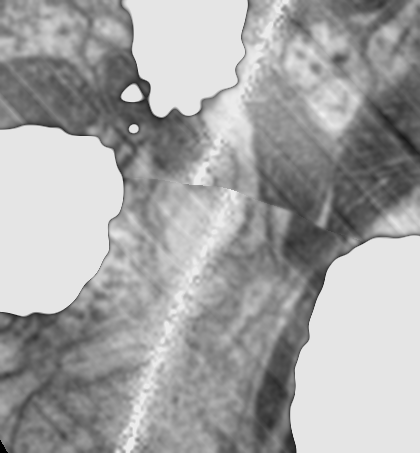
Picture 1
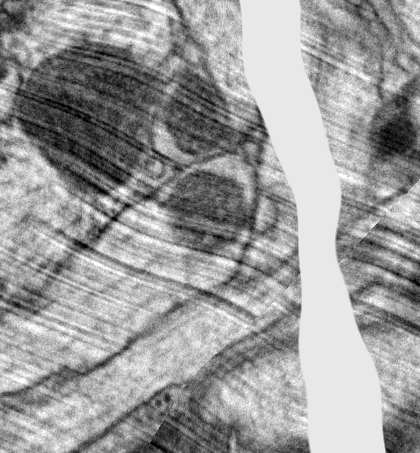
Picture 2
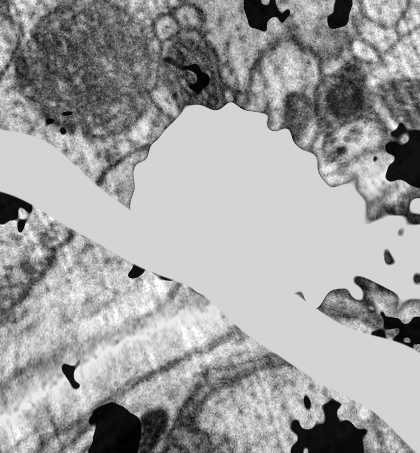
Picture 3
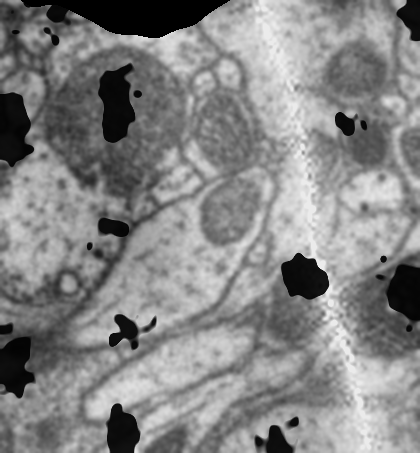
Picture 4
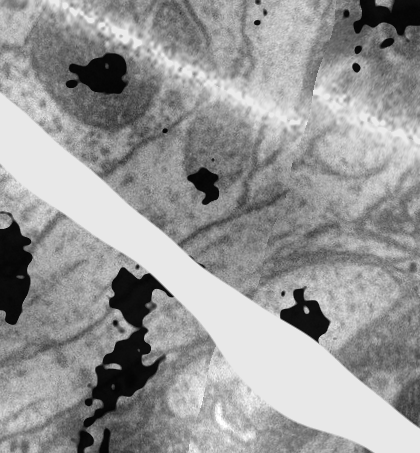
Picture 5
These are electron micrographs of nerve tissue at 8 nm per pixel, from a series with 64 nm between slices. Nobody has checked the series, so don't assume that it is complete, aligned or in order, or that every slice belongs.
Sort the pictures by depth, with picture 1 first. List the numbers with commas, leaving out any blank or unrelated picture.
1, 4, 3, 2, 5

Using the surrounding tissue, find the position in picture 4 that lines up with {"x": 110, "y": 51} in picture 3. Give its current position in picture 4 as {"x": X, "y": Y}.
{"x": 140, "y": 104}

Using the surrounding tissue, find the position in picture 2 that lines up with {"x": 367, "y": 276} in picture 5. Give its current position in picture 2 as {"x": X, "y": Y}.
{"x": 412, "y": 342}

